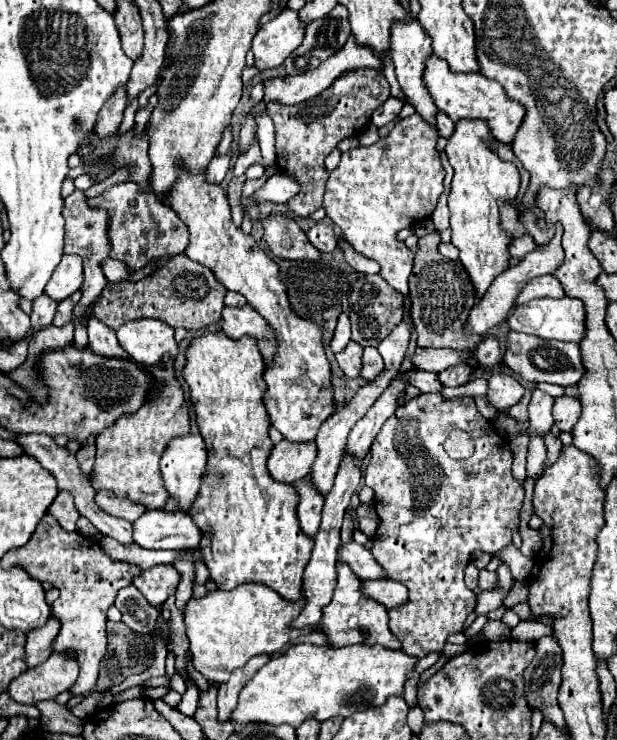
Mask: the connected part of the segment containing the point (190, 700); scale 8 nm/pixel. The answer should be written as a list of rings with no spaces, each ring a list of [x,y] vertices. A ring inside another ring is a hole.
[[[187,684],[187,692],[183,694],[181,702],[177,704],[177,710],[183,710],[187,716],[193,716],[195,714],[195,708],[197,708],[197,702],[199,702],[199,690],[195,684]]]

